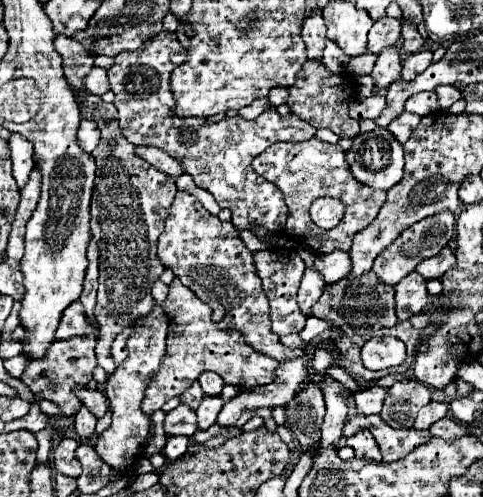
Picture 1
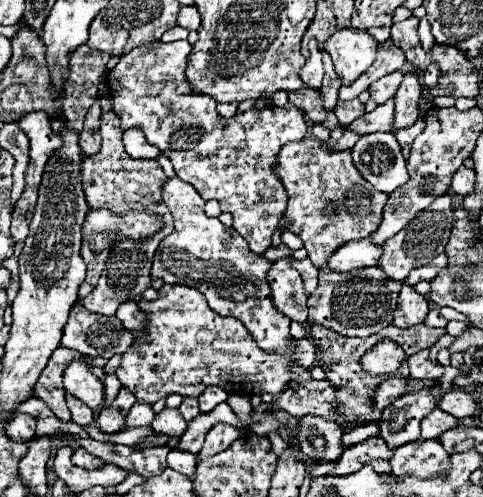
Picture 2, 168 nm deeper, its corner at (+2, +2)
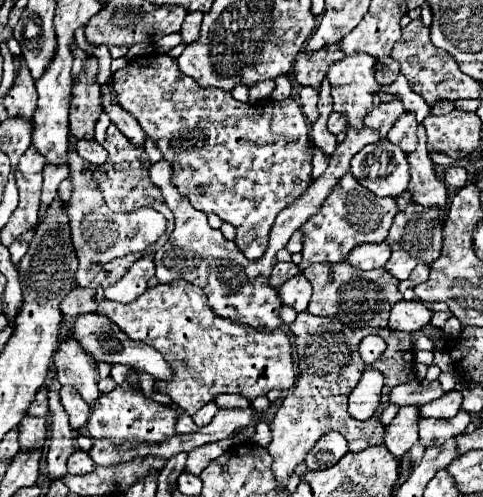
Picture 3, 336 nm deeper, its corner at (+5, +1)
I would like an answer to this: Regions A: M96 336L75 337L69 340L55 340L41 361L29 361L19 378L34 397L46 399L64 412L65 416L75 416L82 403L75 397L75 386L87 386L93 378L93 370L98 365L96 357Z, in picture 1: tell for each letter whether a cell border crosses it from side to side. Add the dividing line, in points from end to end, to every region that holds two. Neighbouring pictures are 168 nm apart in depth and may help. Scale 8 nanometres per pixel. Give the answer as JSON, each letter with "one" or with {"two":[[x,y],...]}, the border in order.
{"A":"one"}

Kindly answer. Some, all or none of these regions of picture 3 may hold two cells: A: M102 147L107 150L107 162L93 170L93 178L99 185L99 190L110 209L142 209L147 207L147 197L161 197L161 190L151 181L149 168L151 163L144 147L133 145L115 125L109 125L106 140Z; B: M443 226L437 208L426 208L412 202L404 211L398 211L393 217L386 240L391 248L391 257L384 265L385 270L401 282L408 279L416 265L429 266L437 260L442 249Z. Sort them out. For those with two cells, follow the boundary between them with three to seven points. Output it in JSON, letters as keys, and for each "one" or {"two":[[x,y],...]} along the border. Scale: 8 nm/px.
{"A":"one","B":"one"}

